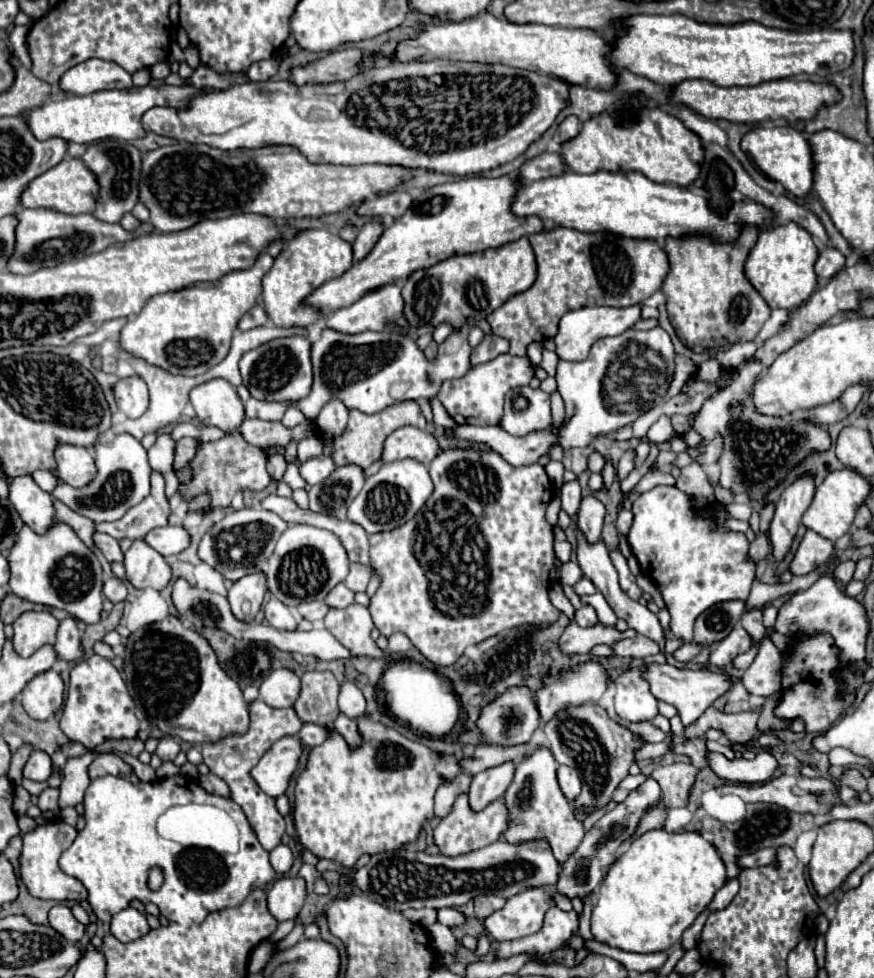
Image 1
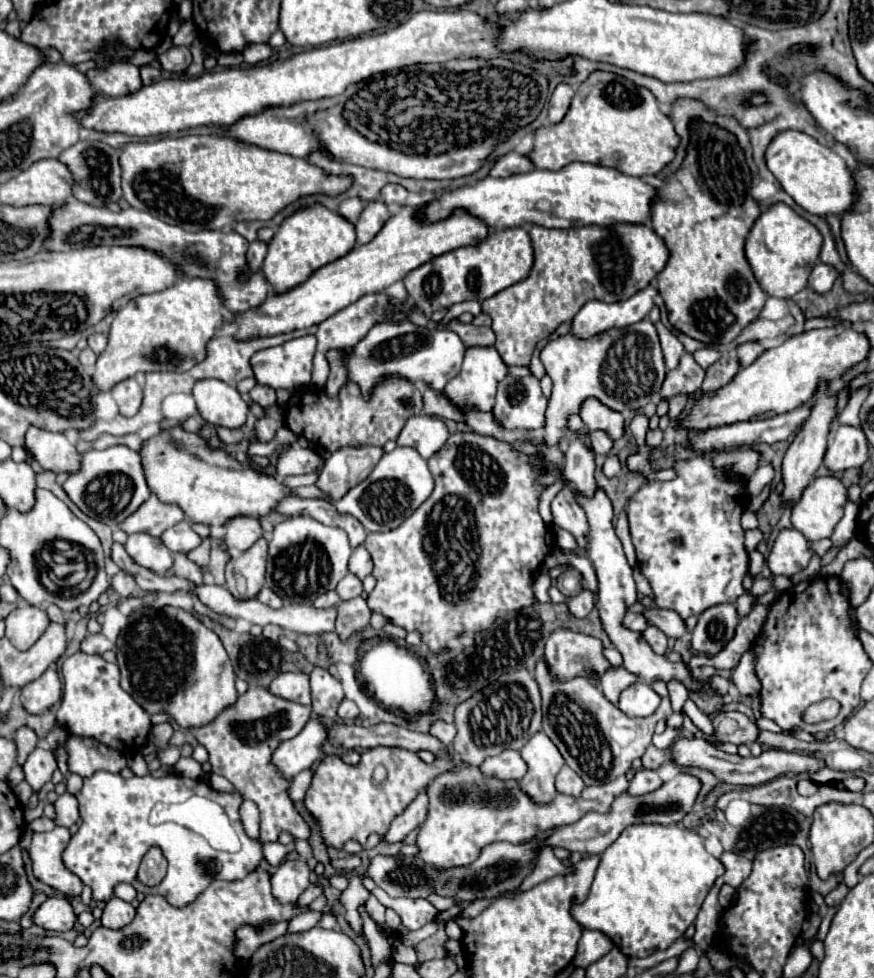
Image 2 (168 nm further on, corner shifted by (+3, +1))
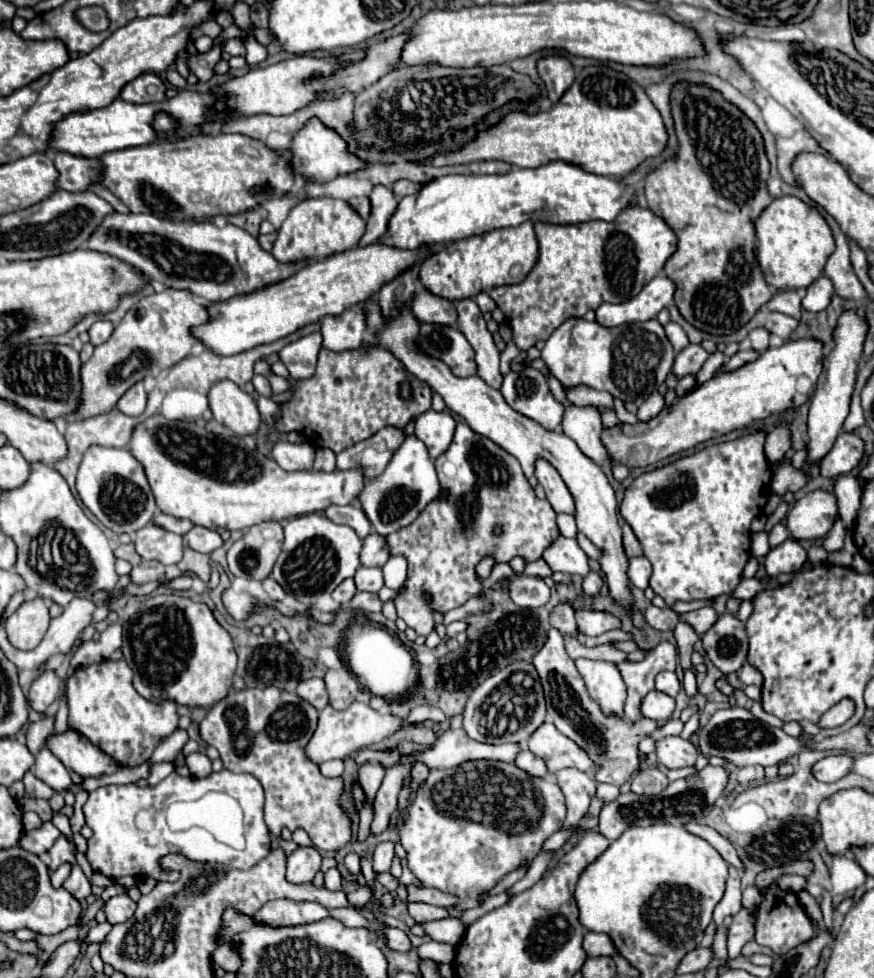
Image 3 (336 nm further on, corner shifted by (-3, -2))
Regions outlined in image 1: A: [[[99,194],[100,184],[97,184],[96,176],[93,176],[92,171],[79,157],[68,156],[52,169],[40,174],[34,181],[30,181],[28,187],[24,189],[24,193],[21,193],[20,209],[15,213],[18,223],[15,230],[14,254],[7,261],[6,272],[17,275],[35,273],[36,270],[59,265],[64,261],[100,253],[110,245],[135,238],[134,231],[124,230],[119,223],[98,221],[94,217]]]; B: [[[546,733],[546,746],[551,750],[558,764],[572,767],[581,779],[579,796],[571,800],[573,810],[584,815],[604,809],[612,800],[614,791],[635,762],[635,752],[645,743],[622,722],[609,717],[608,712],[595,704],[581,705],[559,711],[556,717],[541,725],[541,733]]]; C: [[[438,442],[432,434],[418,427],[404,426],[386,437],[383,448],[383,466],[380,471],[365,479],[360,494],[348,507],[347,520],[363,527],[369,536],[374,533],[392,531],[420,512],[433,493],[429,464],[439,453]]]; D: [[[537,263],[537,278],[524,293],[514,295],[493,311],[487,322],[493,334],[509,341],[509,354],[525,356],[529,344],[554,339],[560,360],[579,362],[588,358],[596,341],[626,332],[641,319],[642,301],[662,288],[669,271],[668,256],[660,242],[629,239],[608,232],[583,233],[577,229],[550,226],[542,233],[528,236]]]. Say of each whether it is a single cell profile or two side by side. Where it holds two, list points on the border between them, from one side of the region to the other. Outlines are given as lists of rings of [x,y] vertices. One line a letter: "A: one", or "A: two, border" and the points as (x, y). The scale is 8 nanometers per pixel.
A: two, border (20, 209), (43, 207), (66, 214), (84, 212), (92, 214)
B: one
C: two, border (383, 465), (395, 460), (414, 458), (428, 466)
D: two, border (641, 304), (624, 307), (582, 306), (568, 310), (559, 319), (557, 331), (553, 338)

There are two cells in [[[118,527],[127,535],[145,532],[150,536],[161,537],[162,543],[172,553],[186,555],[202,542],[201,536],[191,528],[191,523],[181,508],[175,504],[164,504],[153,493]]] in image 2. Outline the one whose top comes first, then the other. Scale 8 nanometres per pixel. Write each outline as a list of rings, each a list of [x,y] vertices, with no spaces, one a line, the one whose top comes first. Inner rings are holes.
[[[156,494],[141,504],[136,512],[122,521],[121,527],[127,535],[145,532],[150,536],[161,537],[165,530],[186,519],[184,512],[175,504],[164,504]]]
[[[188,519],[181,520],[172,528],[165,530],[161,535],[161,540],[172,553],[180,552],[185,555],[197,548],[202,542],[201,536],[191,528]]]

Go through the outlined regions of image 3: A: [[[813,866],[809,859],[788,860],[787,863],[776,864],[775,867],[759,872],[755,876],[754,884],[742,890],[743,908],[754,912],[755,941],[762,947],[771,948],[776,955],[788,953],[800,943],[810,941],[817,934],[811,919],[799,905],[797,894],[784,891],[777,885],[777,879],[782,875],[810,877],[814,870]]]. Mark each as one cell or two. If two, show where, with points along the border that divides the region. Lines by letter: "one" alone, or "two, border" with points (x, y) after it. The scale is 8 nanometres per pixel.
A: two, border (753, 884), (762, 897), (754, 911)

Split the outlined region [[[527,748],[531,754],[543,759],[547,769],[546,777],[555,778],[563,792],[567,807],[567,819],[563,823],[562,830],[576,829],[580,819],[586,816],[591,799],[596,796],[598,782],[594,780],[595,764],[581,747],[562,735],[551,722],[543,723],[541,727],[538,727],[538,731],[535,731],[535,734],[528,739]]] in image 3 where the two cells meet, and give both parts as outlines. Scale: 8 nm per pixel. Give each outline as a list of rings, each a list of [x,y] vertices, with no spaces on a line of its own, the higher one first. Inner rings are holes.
[[[551,722],[543,723],[528,739],[527,748],[531,754],[543,759],[546,777],[555,778],[556,773],[566,768],[575,768],[594,776],[595,764],[587,753],[578,747],[574,741],[562,735]]]
[[[575,768],[562,769],[555,776],[561,792],[565,797],[567,816],[562,830],[576,829],[580,819],[586,816],[591,799],[596,796],[598,782],[594,776]]]

